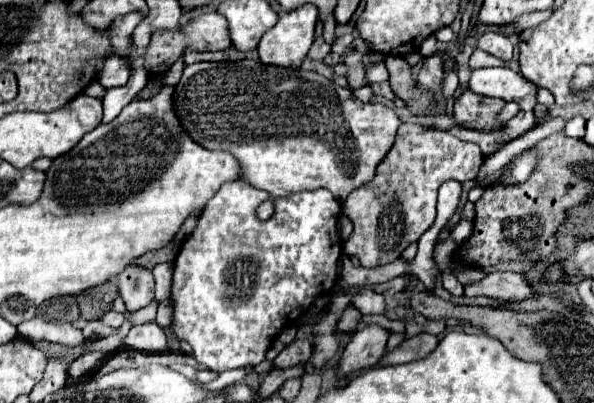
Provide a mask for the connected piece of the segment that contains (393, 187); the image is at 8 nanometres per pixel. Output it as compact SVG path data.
M401 123L397 141L385 161L379 165L369 185L355 189L343 203L343 213L353 221L353 233L345 241L345 253L355 255L361 267L387 265L401 257L401 251L433 225L437 189L449 179L475 179L483 165L479 145L465 143L449 131L429 129L415 123Z

